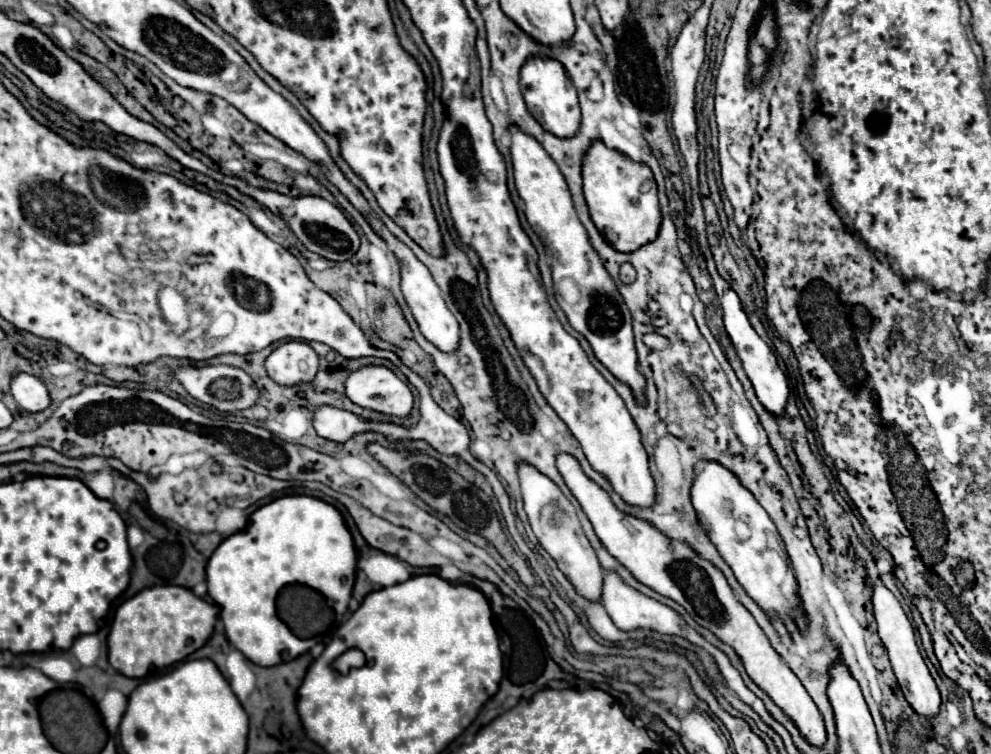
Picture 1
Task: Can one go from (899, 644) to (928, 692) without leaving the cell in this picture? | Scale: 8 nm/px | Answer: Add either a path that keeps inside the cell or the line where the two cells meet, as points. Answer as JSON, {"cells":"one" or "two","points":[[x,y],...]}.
{"cells":"one","points":[[911,670]]}

